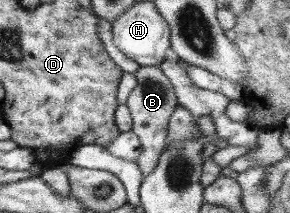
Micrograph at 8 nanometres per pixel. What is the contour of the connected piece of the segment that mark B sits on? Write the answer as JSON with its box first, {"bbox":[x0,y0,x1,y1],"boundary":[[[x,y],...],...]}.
{"bbox":[126,65,178,177],"boundary":[[[139,65],[135,75],[137,85],[128,96],[126,105],[133,120],[131,130],[138,135],[141,144],[141,155],[136,163],[142,176],[146,177],[156,168],[159,156],[167,146],[169,120],[178,106],[178,100],[170,79],[157,65]]]}

